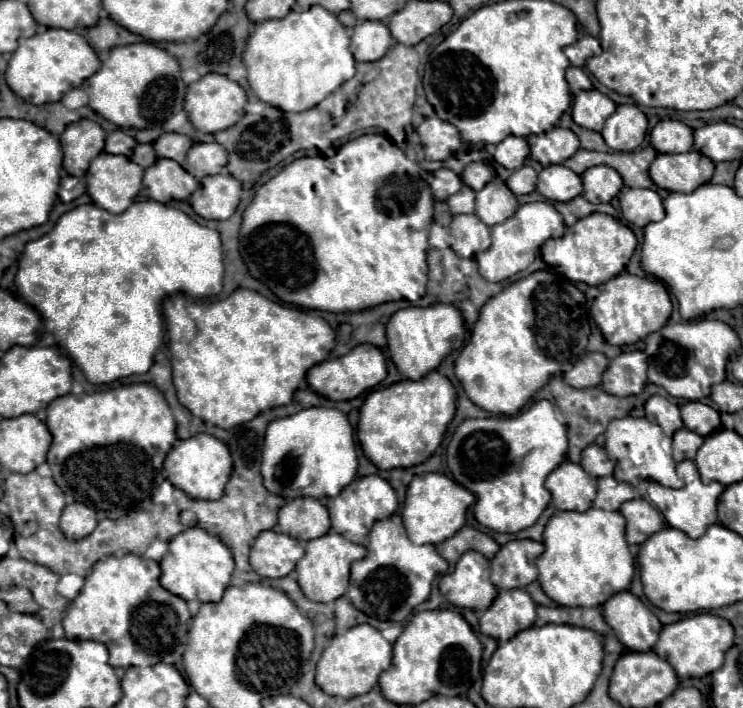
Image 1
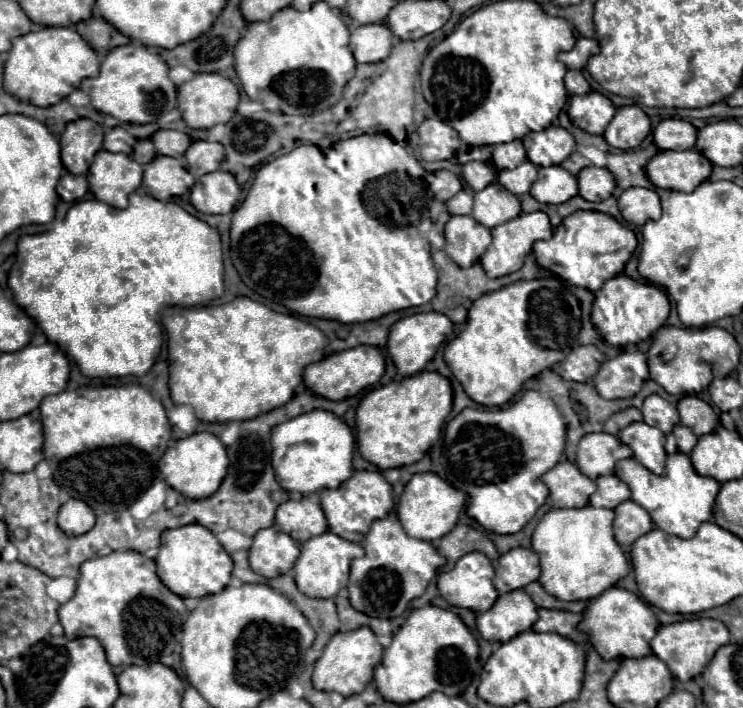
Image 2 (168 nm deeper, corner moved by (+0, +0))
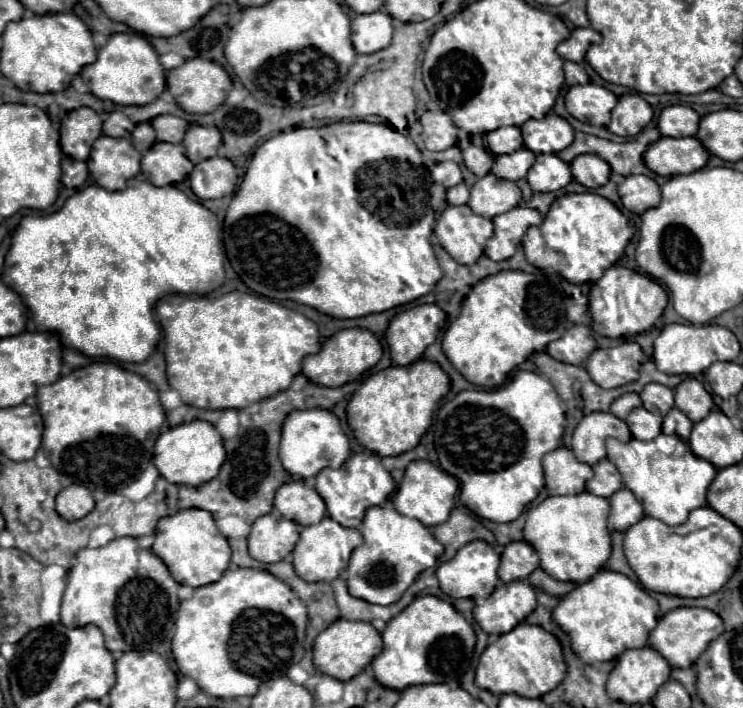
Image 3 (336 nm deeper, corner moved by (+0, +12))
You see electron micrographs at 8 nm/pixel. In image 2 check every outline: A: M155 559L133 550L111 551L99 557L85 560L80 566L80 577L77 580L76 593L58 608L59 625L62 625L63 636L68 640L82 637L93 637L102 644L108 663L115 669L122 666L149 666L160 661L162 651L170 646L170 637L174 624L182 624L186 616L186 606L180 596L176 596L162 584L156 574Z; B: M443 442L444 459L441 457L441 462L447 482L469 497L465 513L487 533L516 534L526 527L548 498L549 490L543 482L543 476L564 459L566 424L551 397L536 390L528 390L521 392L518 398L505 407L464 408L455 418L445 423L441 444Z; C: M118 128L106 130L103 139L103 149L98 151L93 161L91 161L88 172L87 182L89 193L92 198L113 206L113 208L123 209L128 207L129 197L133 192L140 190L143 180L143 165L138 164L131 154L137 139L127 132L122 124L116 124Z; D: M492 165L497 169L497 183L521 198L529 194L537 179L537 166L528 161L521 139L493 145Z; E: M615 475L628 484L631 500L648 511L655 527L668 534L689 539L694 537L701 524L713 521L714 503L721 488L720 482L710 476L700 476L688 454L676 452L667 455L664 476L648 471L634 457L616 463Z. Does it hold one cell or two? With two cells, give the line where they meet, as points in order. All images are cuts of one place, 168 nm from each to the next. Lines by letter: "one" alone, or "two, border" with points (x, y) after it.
A: one
B: one
C: two, border (102, 149), (116, 152), (130, 155)
D: two, border (527, 159), (516, 167), (497, 171)
E: one

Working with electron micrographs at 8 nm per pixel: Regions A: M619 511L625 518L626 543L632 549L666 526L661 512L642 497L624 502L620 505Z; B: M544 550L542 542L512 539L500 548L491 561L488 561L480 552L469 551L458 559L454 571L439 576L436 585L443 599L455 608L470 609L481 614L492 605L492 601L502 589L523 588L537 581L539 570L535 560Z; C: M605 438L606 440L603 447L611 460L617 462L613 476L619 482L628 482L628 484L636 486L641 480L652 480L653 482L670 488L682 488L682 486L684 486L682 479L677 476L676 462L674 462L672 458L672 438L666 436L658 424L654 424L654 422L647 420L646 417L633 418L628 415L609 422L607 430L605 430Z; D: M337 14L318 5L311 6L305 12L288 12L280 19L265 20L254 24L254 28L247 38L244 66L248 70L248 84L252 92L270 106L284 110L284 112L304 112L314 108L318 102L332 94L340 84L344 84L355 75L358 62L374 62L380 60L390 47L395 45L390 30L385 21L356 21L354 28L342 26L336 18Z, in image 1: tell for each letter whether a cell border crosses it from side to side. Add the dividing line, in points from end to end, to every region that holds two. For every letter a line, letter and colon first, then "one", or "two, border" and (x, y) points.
A: one
B: two, border (491, 561), (489, 580), (499, 590)
C: one
D: two, border (351, 30), (349, 50), (357, 62)

